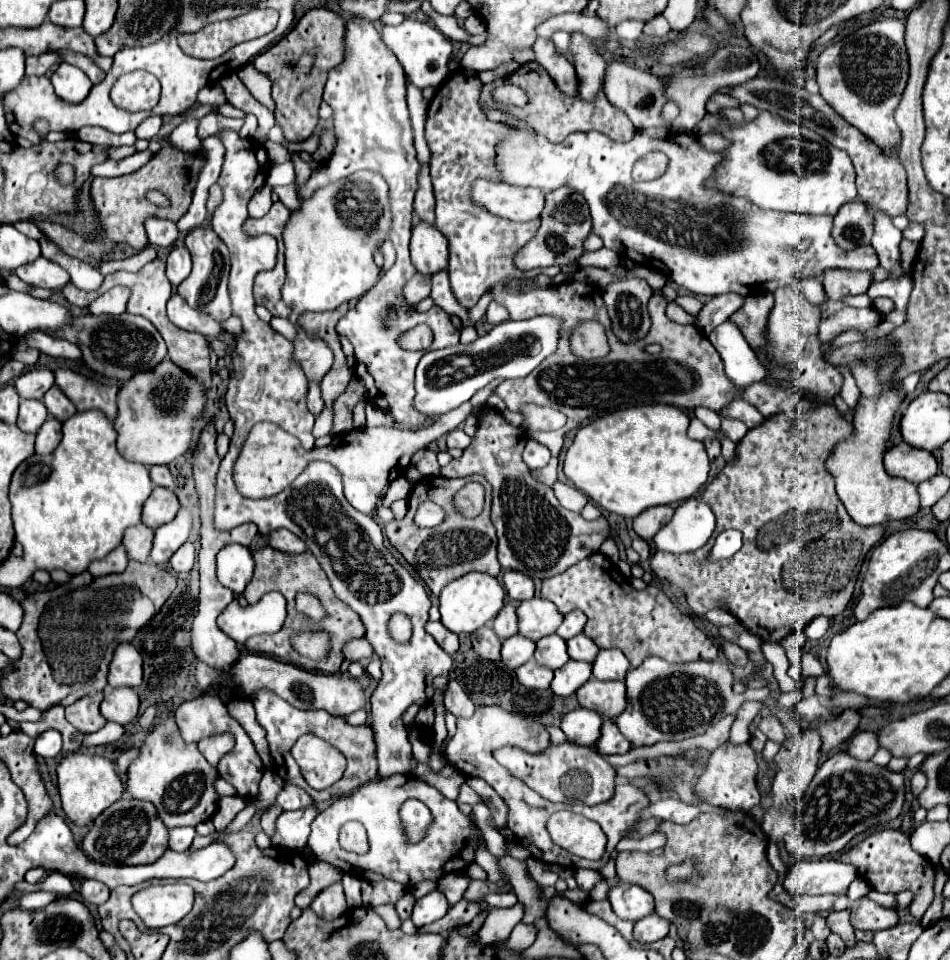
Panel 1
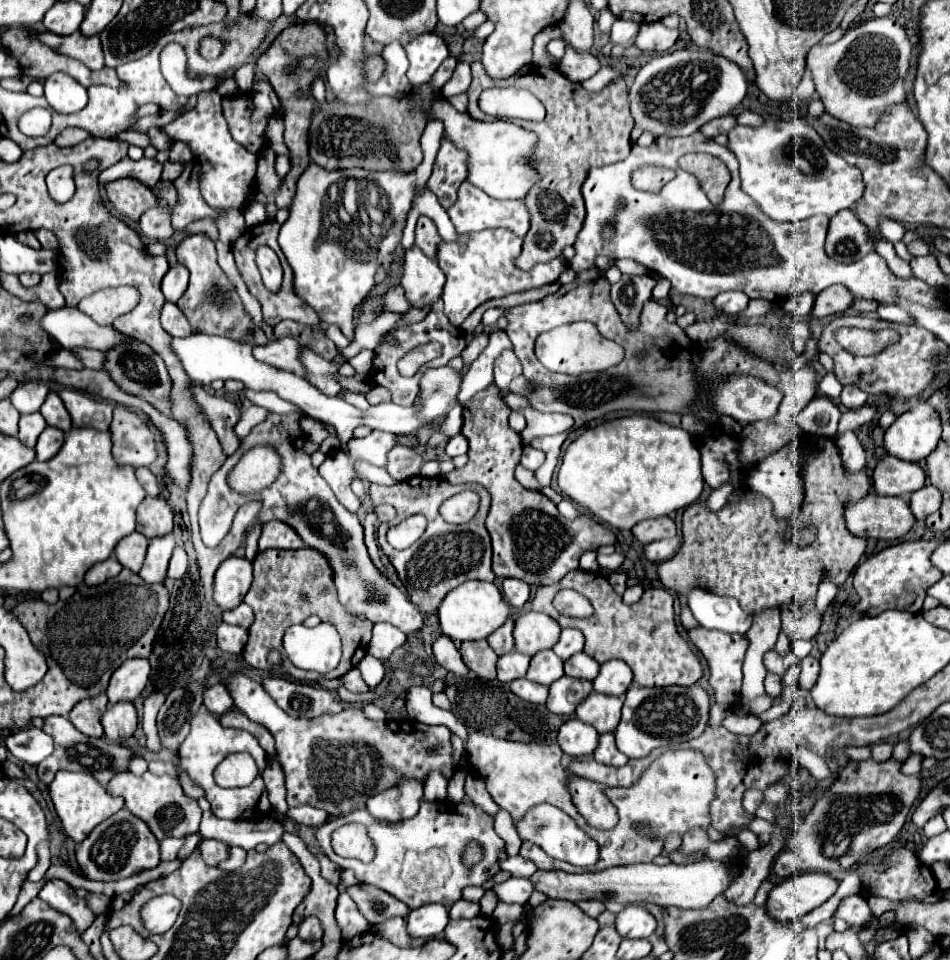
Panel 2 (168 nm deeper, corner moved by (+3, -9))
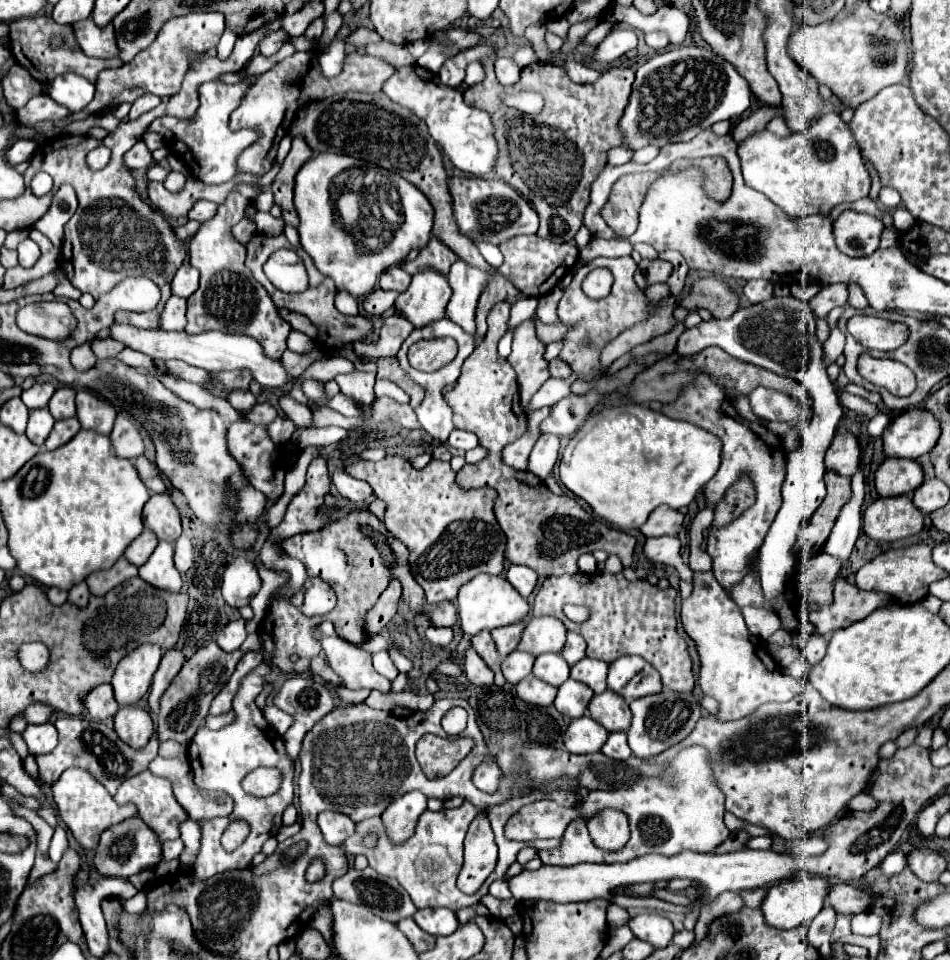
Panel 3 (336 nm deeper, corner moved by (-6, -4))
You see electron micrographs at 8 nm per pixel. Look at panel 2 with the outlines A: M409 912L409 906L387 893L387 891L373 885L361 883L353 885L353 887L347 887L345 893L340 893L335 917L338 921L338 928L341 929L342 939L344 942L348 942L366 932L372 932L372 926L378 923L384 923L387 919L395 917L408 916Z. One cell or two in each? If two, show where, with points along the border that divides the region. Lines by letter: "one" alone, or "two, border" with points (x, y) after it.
A: two, border (345, 891), (358, 909), (371, 926)

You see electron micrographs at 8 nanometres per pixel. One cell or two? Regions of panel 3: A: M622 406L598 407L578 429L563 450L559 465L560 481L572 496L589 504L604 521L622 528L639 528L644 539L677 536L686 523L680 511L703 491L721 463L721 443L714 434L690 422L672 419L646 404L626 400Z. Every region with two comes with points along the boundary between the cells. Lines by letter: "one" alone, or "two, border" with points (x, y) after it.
A: two, border (679, 510), (669, 505), (661, 504), (645, 519), (640, 528)

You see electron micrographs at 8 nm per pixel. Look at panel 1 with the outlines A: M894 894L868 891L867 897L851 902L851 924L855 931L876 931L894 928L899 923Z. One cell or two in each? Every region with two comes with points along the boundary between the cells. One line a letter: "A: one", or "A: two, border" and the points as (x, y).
A: two, border (867, 897), (883, 907), (892, 907), (894, 909)

